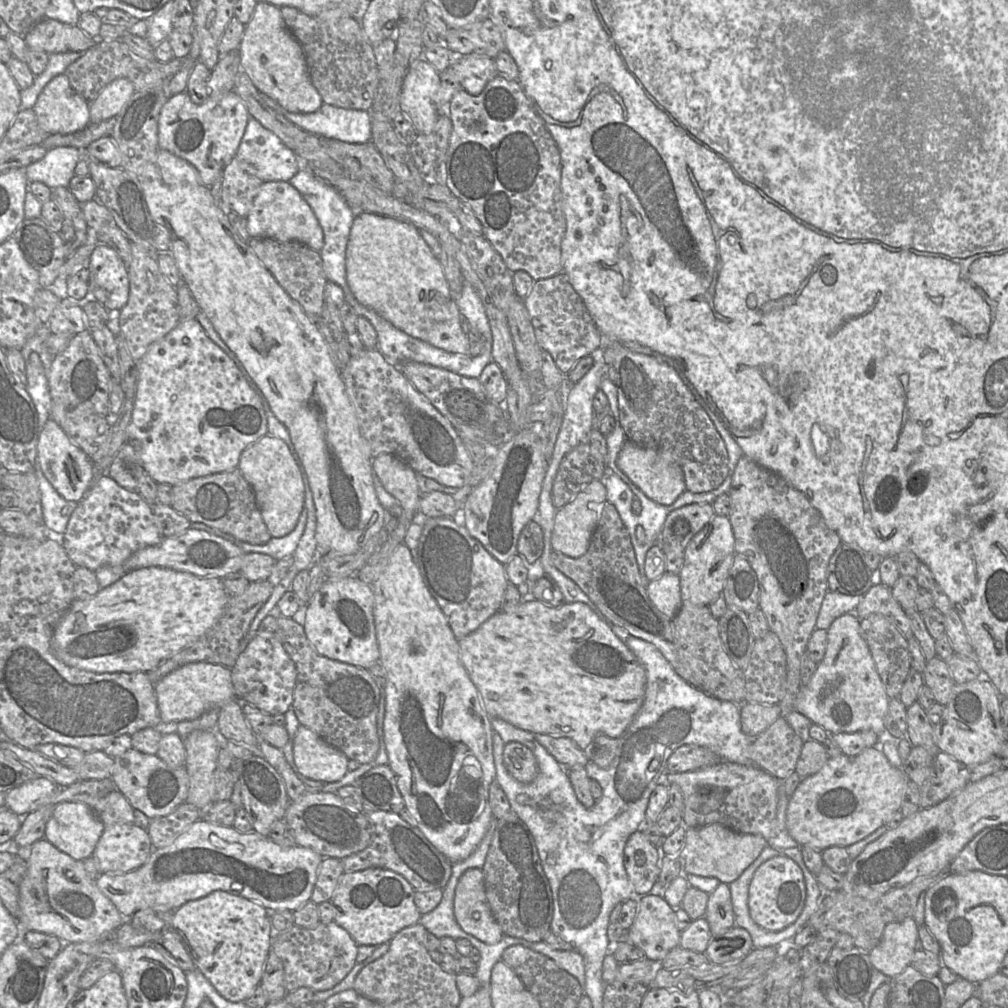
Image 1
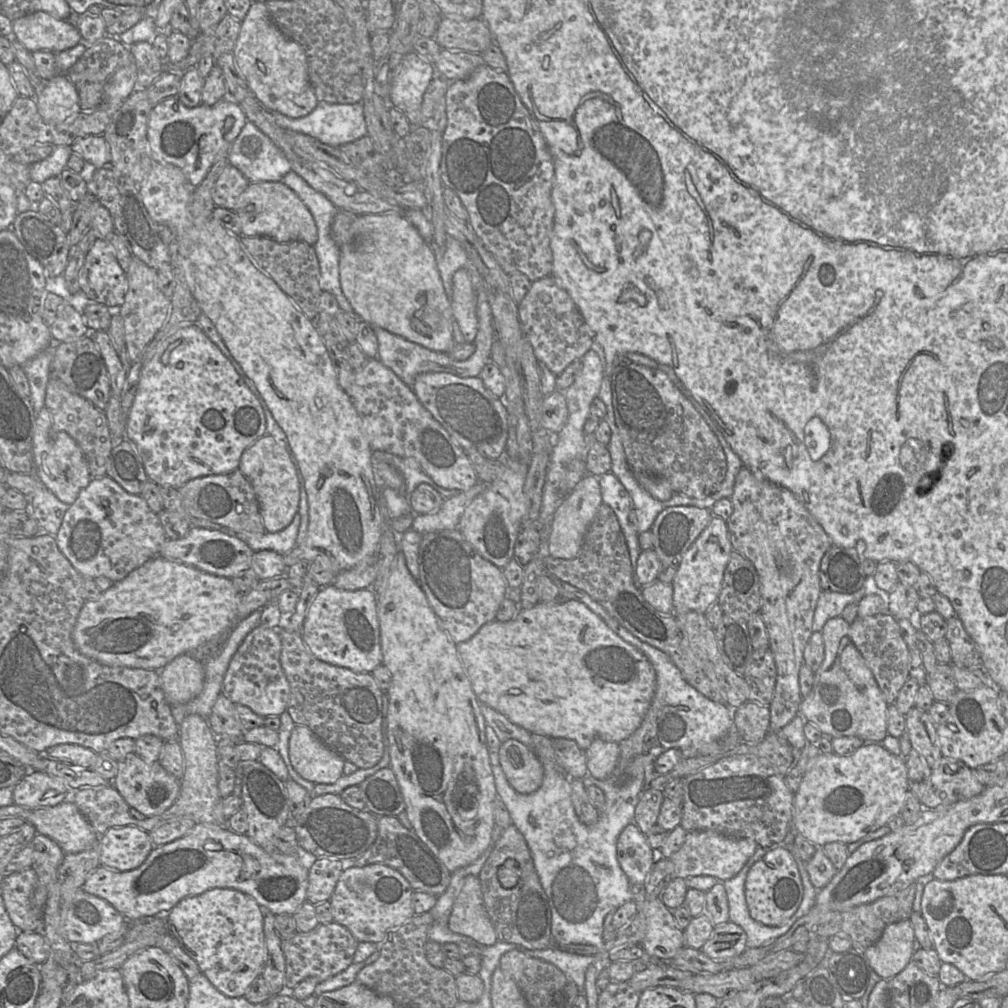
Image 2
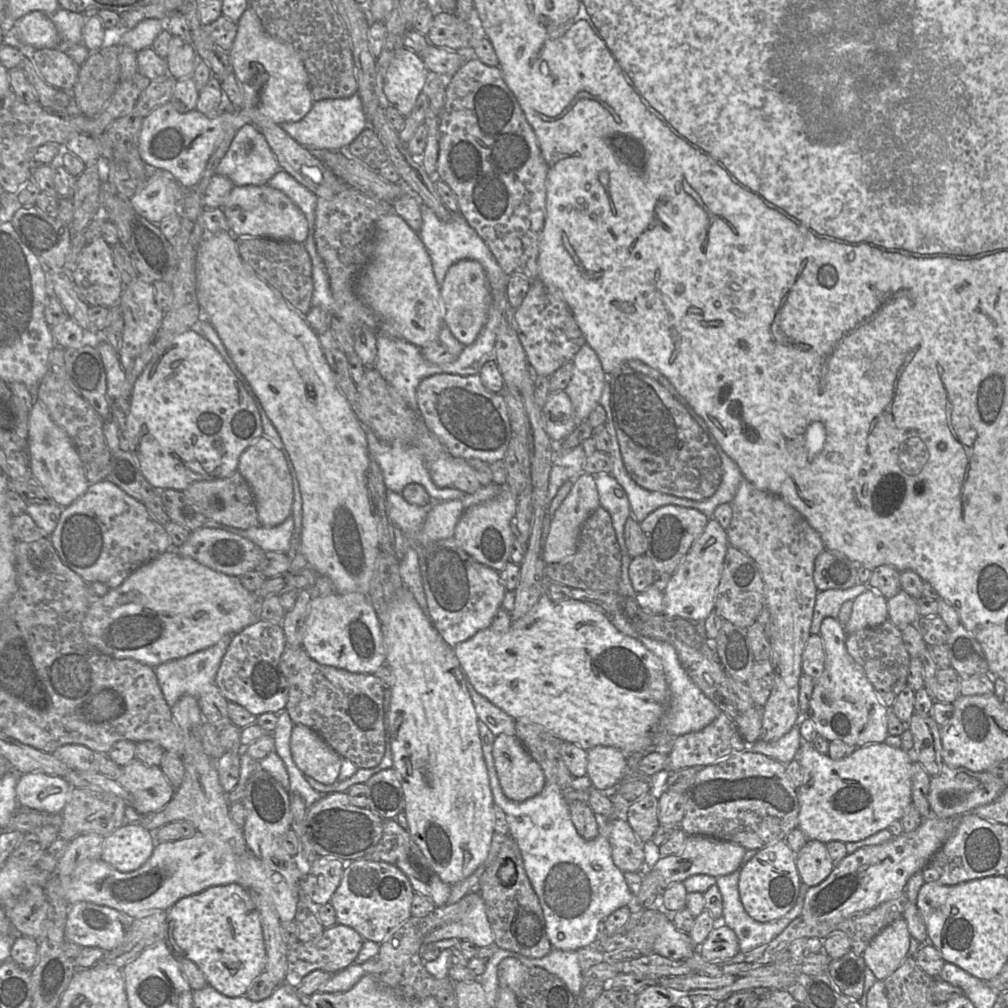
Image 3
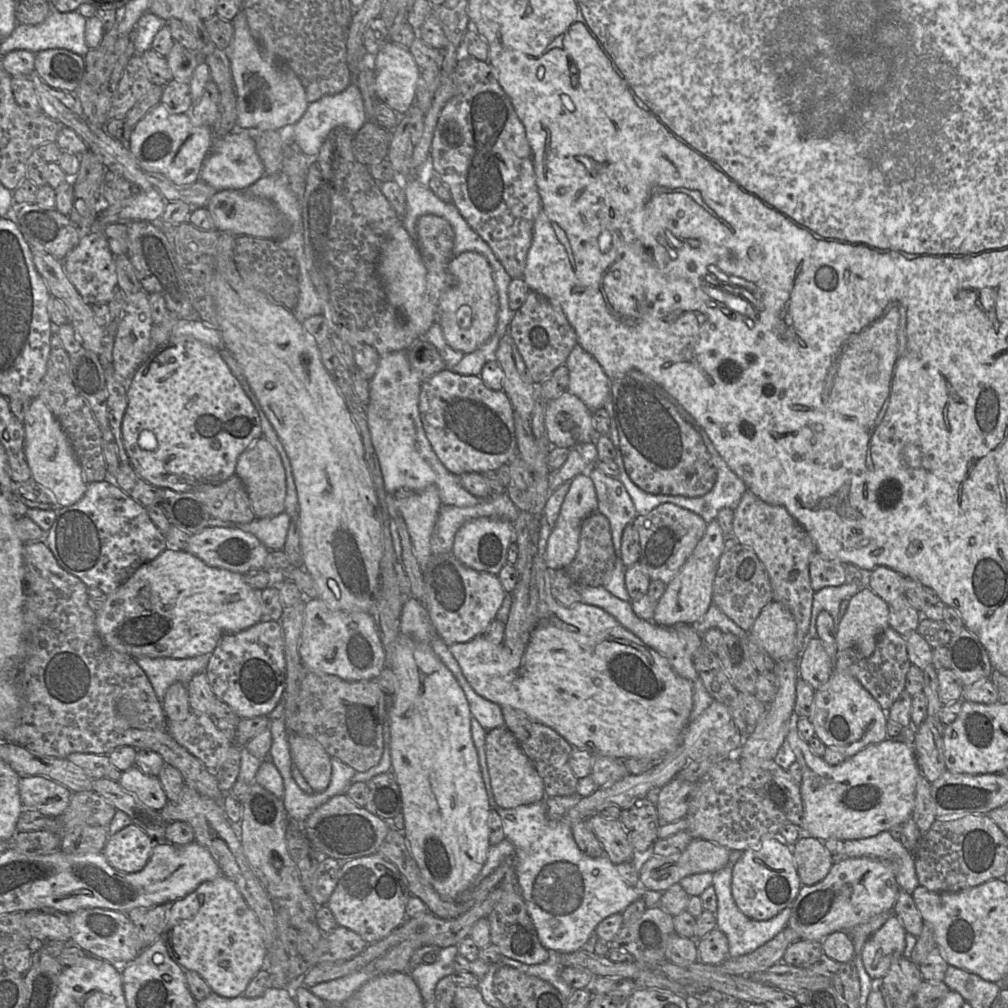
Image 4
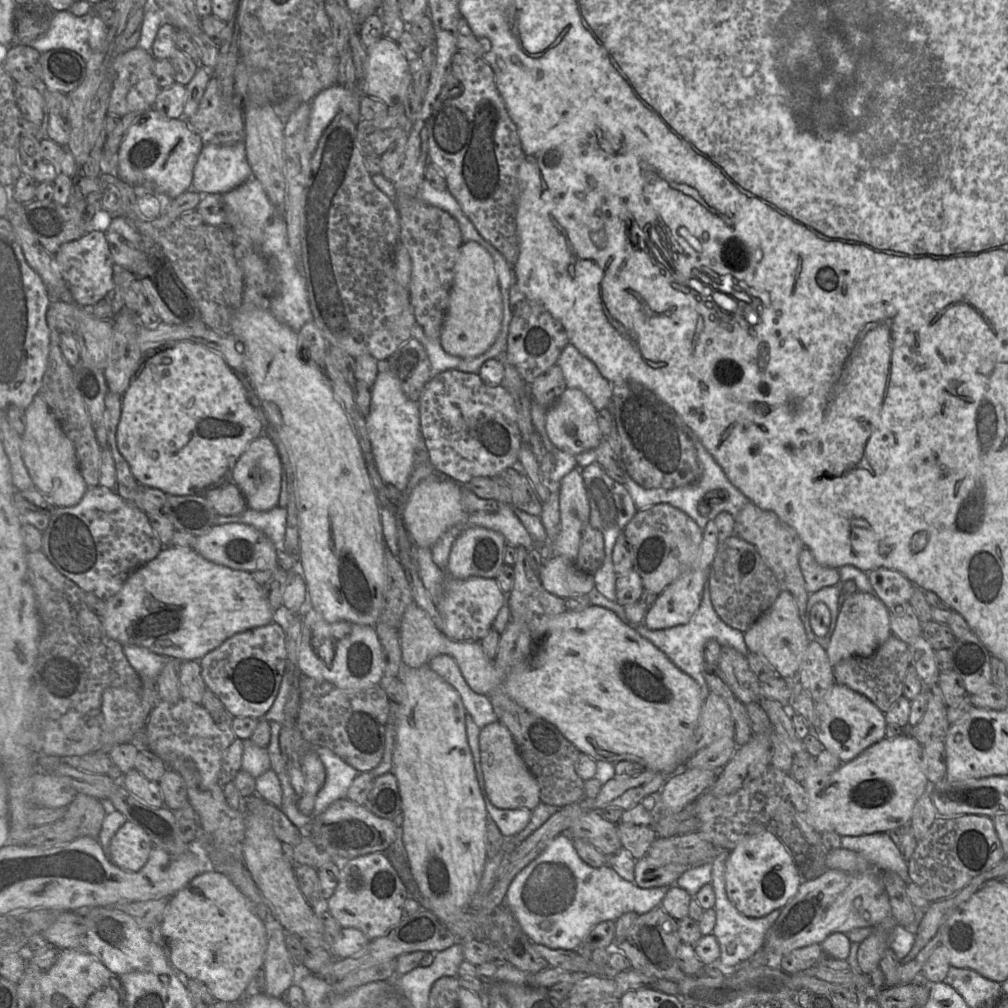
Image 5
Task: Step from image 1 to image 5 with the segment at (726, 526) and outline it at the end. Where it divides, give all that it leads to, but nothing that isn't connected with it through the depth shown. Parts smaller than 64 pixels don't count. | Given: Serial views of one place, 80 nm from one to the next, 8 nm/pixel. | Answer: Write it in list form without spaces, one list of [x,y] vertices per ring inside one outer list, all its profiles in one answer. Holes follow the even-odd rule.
[[[710,520],[703,529],[699,554],[693,567],[682,576],[672,582],[662,591],[654,604],[647,610],[643,624],[650,630],[663,630],[678,625],[684,625],[690,621],[698,610],[704,591],[704,585],[708,579],[708,570],[718,550],[717,528],[714,520]]]

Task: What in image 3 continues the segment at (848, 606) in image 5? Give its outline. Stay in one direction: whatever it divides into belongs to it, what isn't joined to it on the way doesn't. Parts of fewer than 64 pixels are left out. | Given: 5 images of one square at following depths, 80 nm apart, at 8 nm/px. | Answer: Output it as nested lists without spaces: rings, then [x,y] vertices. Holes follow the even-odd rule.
[[[868,588],[853,600],[850,619],[843,627],[849,635],[866,628],[876,627],[887,619],[887,599]]]

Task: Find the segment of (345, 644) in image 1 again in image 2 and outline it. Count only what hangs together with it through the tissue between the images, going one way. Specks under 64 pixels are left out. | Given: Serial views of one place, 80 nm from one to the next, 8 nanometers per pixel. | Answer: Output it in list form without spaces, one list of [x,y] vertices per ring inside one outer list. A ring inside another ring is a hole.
[[[332,585],[320,588],[301,631],[302,640],[318,660],[357,673],[371,673],[382,664],[376,594],[371,588],[345,591]]]

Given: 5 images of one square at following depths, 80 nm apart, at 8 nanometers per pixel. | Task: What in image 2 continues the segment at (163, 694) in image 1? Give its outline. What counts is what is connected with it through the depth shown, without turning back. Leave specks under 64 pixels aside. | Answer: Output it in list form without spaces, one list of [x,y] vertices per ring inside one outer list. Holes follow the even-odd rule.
[[[183,654],[159,671],[160,683],[171,706],[184,704],[195,698],[204,685],[204,662]]]

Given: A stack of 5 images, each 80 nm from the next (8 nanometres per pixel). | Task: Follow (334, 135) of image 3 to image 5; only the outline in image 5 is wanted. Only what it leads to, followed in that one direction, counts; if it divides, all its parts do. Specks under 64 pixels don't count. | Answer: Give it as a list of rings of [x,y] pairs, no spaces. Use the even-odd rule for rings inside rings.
[[[340,84],[322,90],[311,101],[311,111],[306,134],[306,147],[313,154],[325,129],[341,111],[357,124],[361,119],[358,88],[345,88]]]

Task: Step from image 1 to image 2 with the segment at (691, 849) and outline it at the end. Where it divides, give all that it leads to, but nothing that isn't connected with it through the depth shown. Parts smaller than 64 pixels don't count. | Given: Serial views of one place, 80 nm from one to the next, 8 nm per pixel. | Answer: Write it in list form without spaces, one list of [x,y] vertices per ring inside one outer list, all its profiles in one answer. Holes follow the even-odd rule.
[[[695,830],[686,833],[684,843],[669,859],[674,865],[674,878],[709,875],[725,881],[739,873],[757,847],[750,838],[734,838],[714,830]]]

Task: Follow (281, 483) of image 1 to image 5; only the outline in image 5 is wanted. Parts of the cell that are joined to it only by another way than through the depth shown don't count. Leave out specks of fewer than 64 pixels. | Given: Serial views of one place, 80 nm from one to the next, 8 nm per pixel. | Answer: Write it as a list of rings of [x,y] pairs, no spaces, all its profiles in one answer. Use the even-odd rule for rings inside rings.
[[[265,434],[251,441],[238,458],[233,471],[232,482],[243,493],[248,508],[256,511],[268,511],[278,506],[282,477],[282,464],[272,439]]]

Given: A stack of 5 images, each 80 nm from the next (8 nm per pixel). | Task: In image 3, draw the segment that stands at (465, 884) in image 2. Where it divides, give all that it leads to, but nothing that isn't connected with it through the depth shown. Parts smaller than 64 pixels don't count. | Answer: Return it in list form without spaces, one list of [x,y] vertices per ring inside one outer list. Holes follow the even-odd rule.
[[[480,893],[478,894],[479,898],[462,918],[428,933],[423,940],[423,945],[451,938],[468,940],[477,947],[493,944],[494,934],[486,914],[483,898]]]

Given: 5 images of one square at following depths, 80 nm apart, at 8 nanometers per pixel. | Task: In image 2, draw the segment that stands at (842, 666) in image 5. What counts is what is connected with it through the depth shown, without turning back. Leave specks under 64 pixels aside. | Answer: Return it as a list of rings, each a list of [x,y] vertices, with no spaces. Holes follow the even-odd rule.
[[[889,612],[857,617],[850,625],[849,636],[872,671],[885,701],[894,704],[910,669],[910,653],[897,620]]]

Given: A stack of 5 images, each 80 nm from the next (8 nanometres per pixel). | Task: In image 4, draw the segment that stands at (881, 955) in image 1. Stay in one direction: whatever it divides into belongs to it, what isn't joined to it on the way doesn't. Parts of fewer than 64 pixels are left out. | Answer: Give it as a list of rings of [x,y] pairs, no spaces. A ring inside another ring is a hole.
[[[892,915],[865,942],[861,951],[862,962],[871,979],[882,979],[891,963],[902,956],[905,935],[901,921]]]

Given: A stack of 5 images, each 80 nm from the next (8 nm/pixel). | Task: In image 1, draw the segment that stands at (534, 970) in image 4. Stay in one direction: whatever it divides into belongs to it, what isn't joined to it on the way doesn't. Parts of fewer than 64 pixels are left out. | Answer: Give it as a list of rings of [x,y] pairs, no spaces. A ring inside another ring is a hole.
[[[519,938],[523,941],[524,947],[527,947],[535,952],[543,954],[556,962],[556,964],[573,975],[579,981],[582,989],[585,991],[585,962],[582,955],[574,951],[565,951],[552,948],[544,941],[530,942]]]

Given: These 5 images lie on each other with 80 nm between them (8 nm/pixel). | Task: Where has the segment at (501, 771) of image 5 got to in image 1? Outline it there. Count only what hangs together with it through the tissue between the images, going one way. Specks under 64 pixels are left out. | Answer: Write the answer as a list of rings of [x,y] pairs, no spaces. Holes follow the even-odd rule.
[[[509,742],[504,746],[504,764],[517,781],[531,783],[538,774],[538,764],[534,753],[519,742]]]

